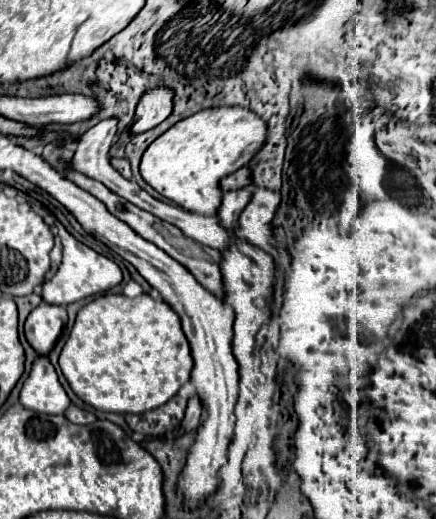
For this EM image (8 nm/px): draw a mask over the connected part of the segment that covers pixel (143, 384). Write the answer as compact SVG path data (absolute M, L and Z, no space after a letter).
M104 294L88 302L78 312L72 332L60 352L60 368L74 394L90 406L104 412L144 414L166 404L166 400L176 396L180 386L188 382L192 356L180 318L164 300L154 300L150 294L140 294L136 298L126 298L124 294Z

